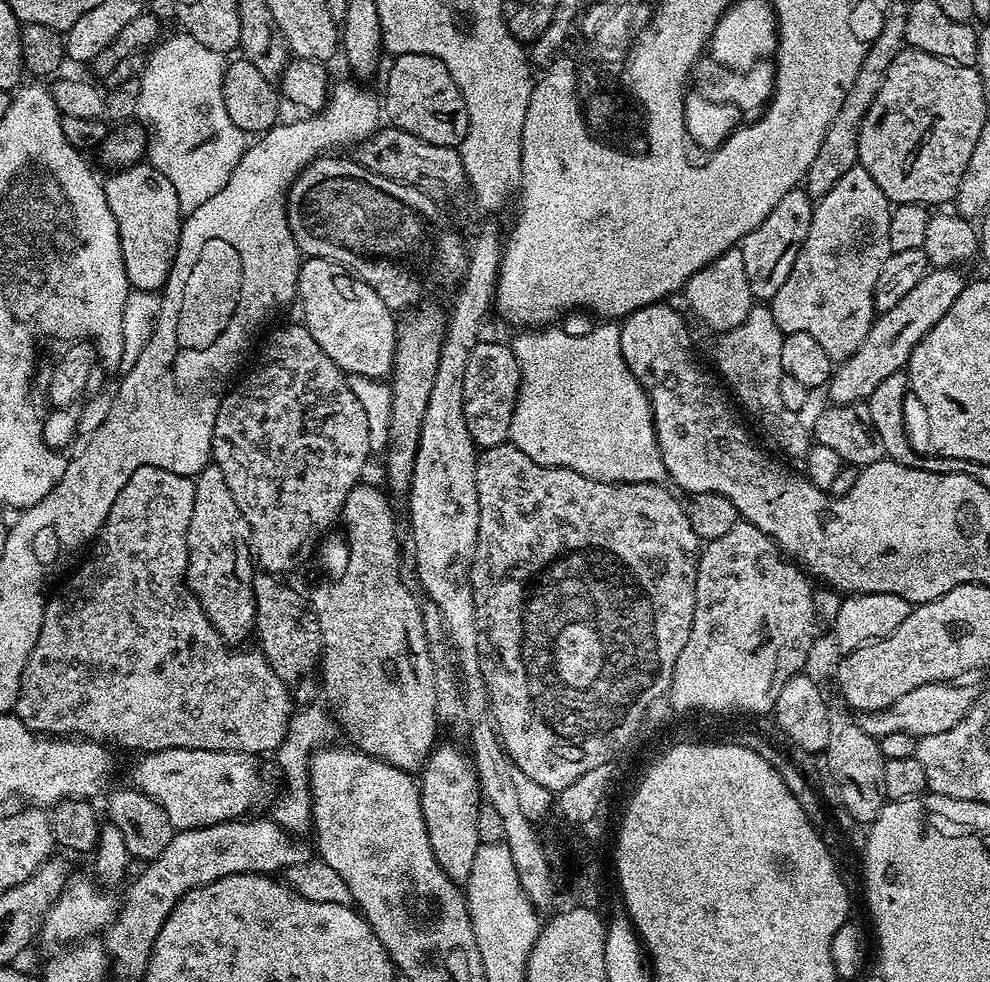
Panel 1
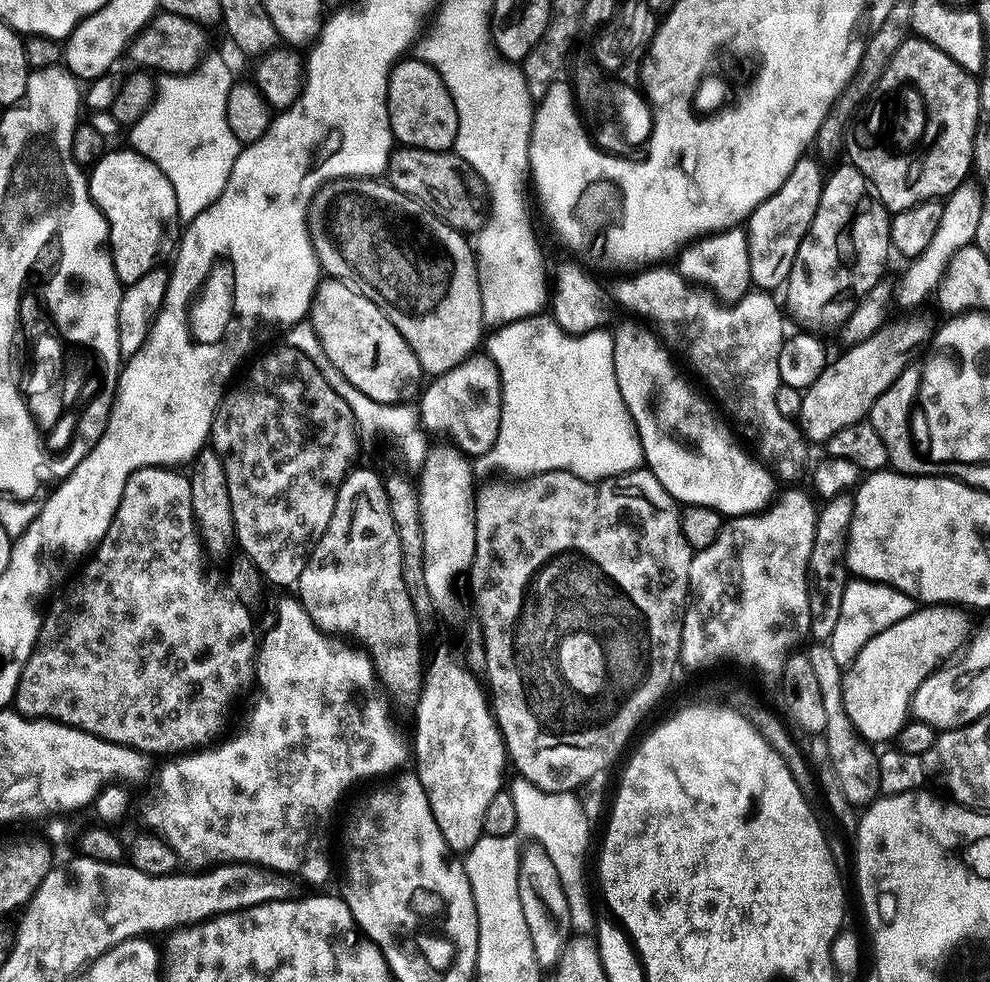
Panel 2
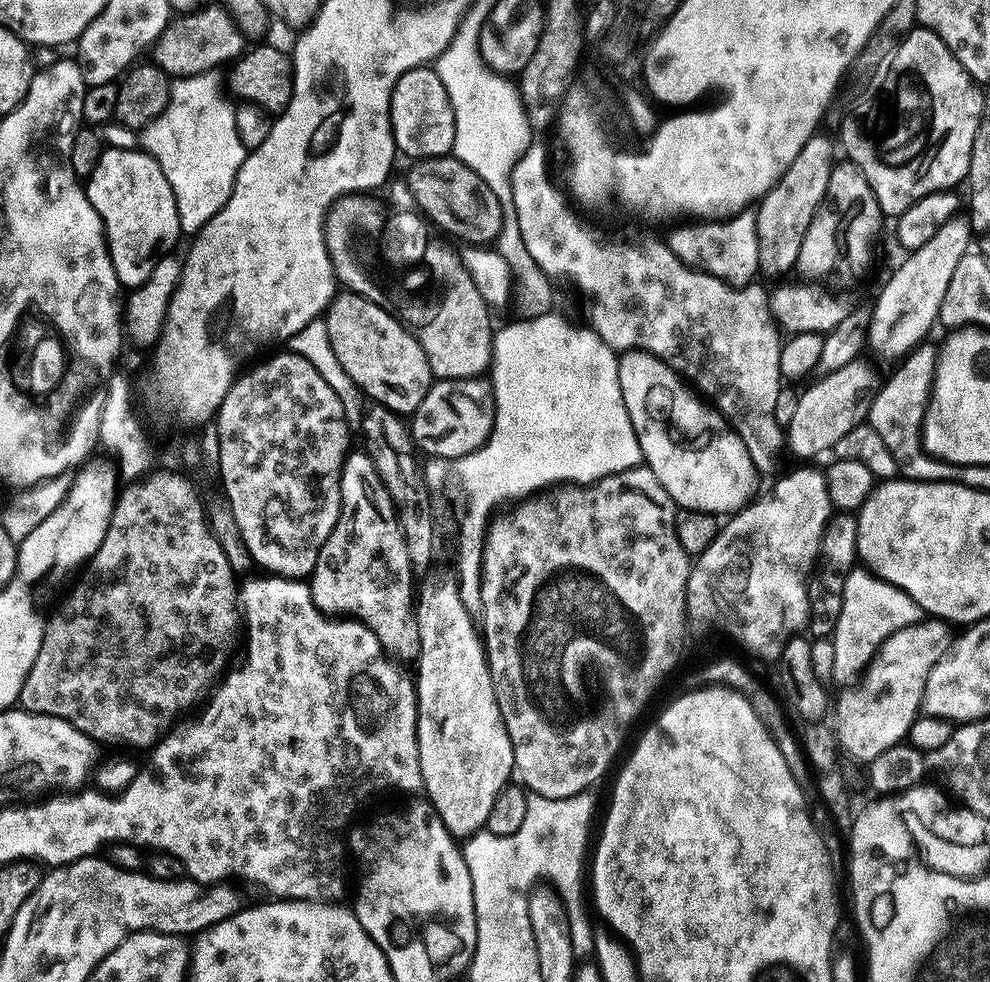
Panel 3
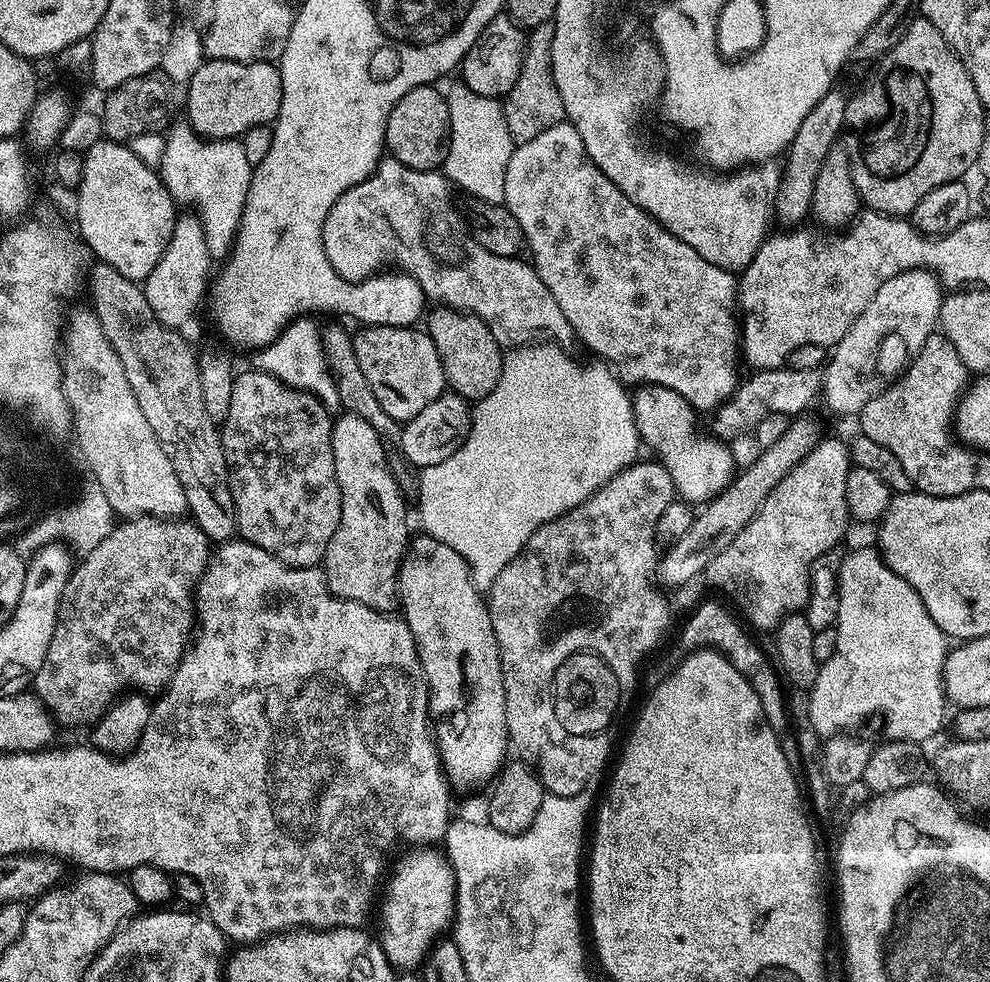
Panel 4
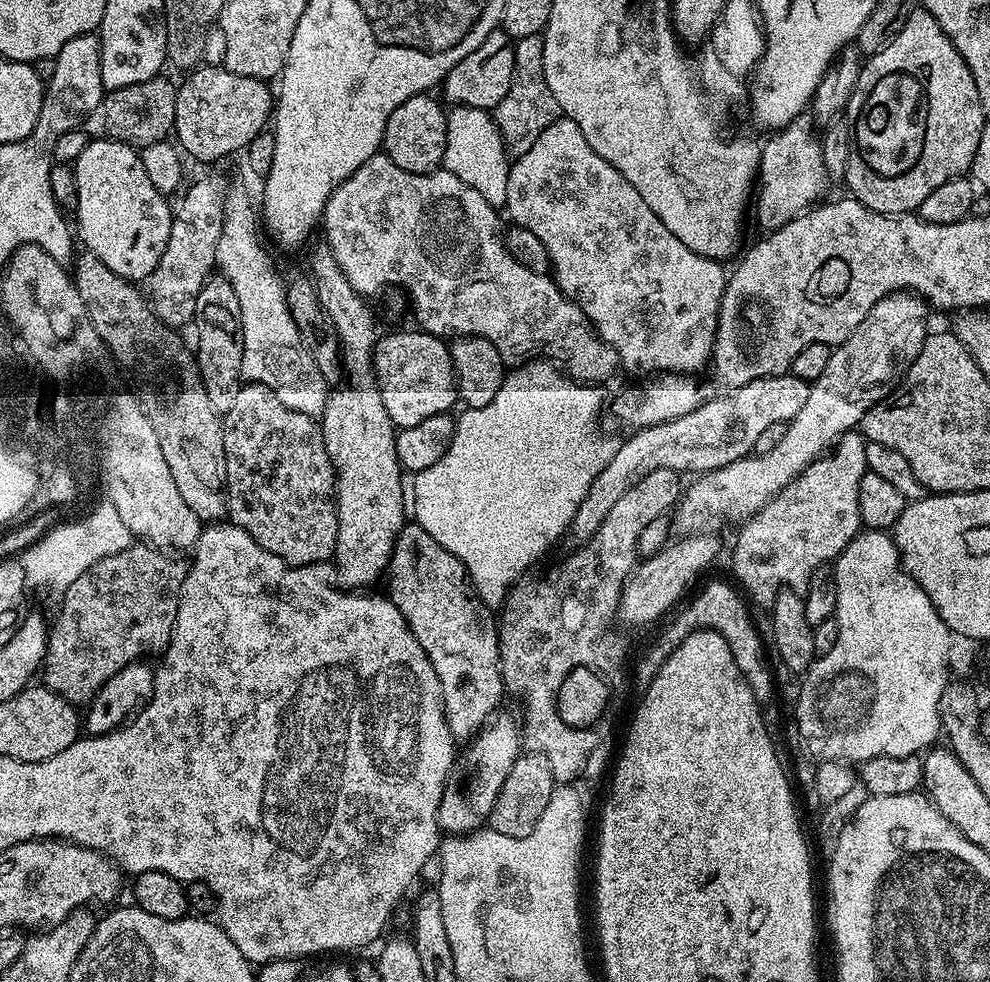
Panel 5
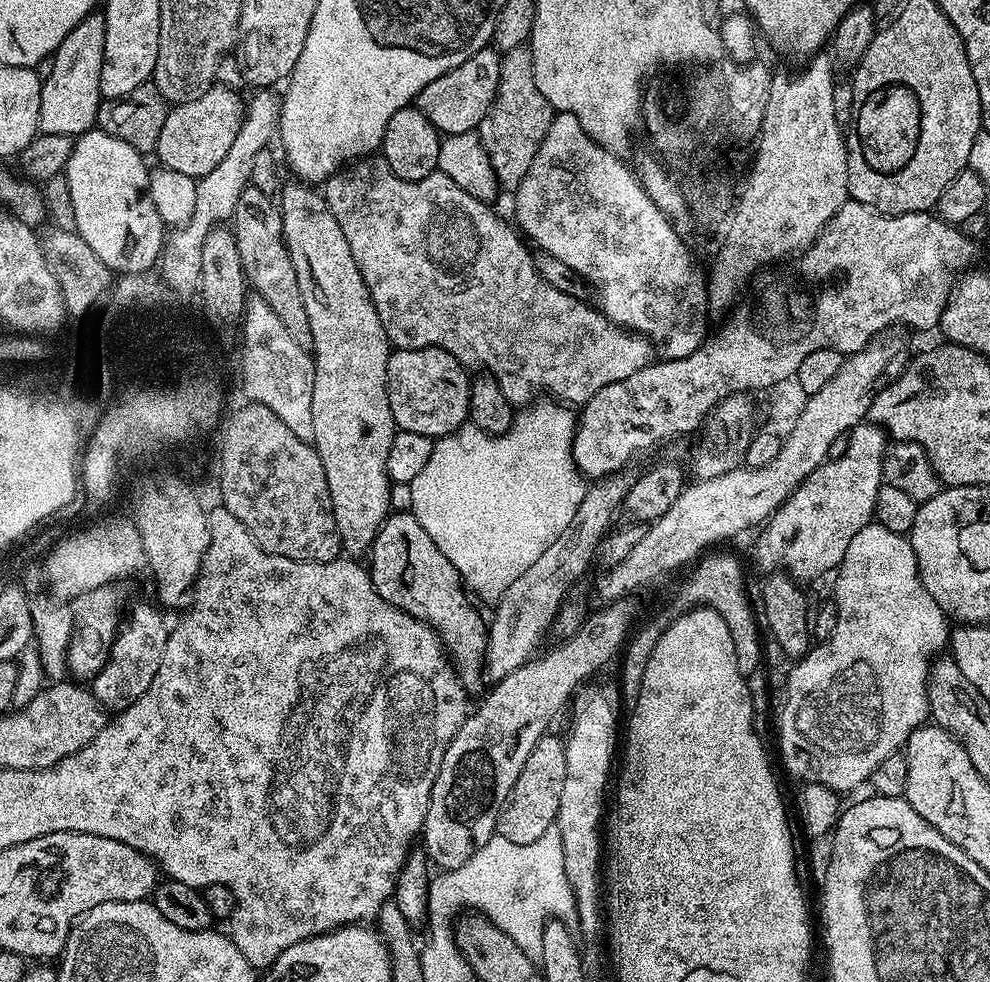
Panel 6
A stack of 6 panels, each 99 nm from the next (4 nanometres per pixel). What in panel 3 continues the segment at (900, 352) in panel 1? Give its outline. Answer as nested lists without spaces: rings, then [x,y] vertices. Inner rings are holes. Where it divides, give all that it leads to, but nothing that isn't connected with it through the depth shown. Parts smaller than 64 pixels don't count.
[[[863,359],[851,360],[842,370],[834,370],[834,374],[826,374],[816,378],[805,392],[798,395],[798,407],[794,409],[794,418],[786,426],[786,448],[796,456],[820,456],[823,452],[831,453],[835,449],[838,438],[842,438],[854,426],[865,423],[868,418],[868,407],[872,405],[873,389],[877,387],[878,379],[871,368],[863,364]]]

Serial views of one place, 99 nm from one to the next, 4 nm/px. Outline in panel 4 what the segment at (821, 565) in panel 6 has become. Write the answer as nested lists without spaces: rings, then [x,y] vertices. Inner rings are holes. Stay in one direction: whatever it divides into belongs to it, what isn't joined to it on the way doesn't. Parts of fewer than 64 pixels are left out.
[[[821,439],[814,450],[770,490],[766,502],[762,502],[758,514],[754,514],[738,538],[704,569],[703,579],[725,592],[740,607],[739,615],[753,629],[771,633],[786,616],[807,608],[808,574],[813,562],[837,547],[850,525],[846,506],[849,467],[848,444]]]

